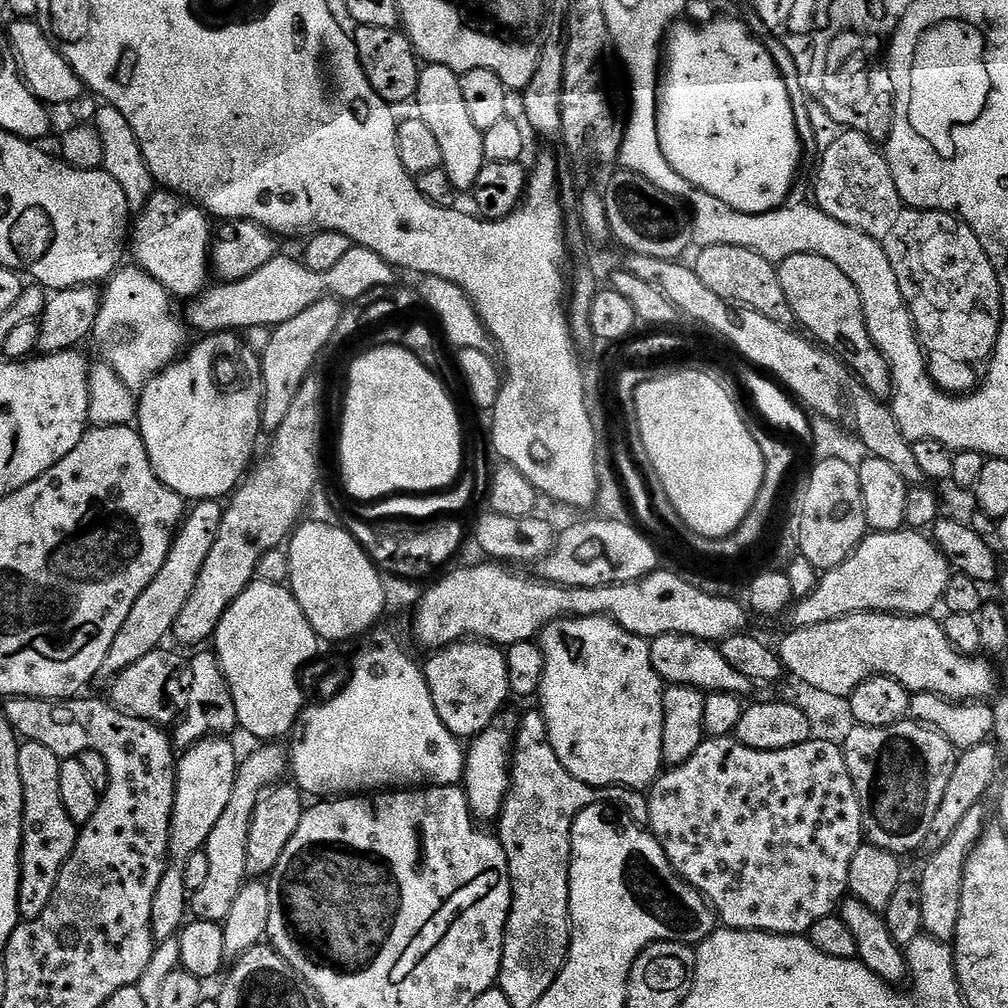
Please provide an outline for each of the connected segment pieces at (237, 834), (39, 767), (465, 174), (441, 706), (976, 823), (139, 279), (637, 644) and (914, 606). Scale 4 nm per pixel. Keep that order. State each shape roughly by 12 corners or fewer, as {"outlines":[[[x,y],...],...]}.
{"outlines":[[[280,742],[239,761],[234,794],[210,830],[210,878],[197,920],[223,922],[246,882],[258,798],[290,772]],[[18,750],[24,817],[18,910],[50,906],[78,825],[59,791],[61,757]],[[421,67],[415,115],[436,135],[443,170],[471,193],[486,161],[461,73]],[[468,638],[429,656],[446,730],[475,738],[512,696],[505,649]],[[983,803],[962,818],[918,877],[922,926],[951,945],[968,855],[989,823]],[[117,268],[92,336],[135,394],[189,343],[150,274]],[[609,616],[540,631],[538,711],[592,788],[665,767],[665,683]],[[872,532],[791,609],[926,616],[953,571],[927,535]]]}

